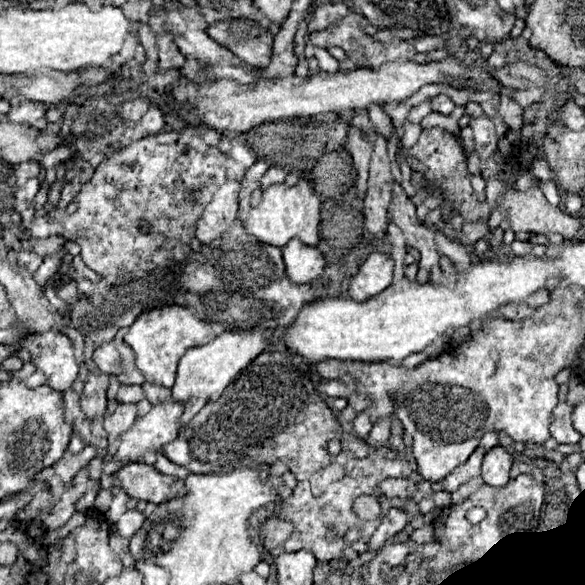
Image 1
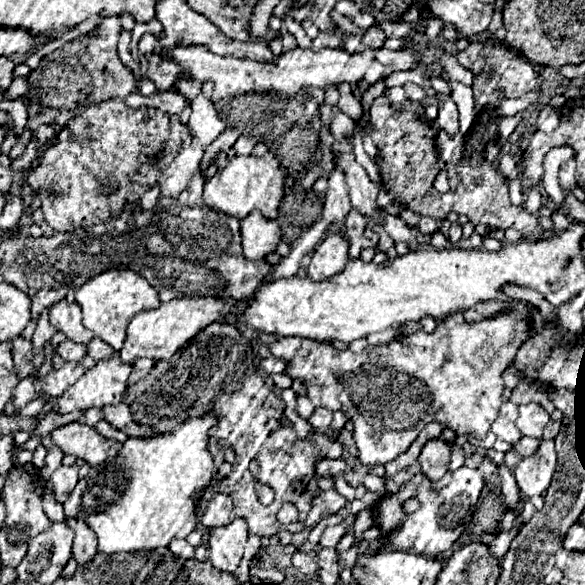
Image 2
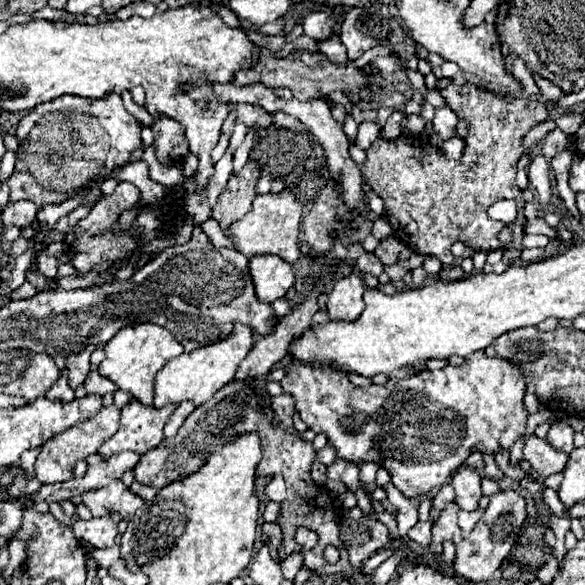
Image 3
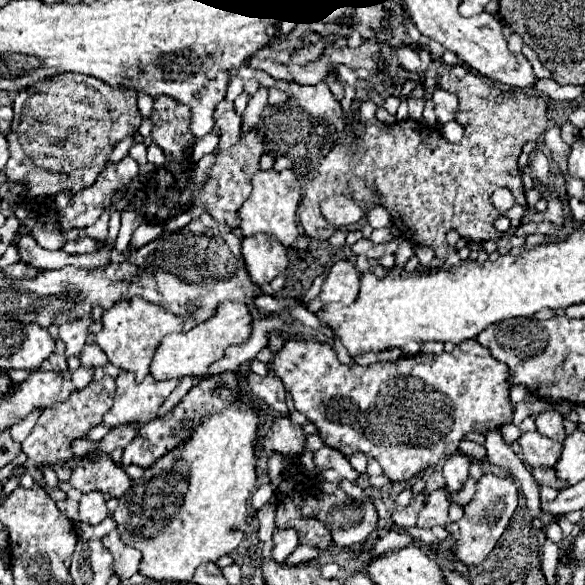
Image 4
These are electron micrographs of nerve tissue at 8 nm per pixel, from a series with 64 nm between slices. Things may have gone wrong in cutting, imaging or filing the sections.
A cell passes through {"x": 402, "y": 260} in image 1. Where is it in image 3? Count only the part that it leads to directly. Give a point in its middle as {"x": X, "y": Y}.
{"x": 368, "y": 263}

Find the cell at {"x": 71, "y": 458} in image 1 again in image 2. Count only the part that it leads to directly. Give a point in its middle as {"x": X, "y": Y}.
{"x": 36, "y": 406}

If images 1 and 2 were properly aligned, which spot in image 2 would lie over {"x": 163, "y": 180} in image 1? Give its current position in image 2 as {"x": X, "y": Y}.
{"x": 129, "y": 142}

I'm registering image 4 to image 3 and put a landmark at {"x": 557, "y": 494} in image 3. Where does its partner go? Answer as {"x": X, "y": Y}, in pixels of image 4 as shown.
{"x": 548, "y": 483}

